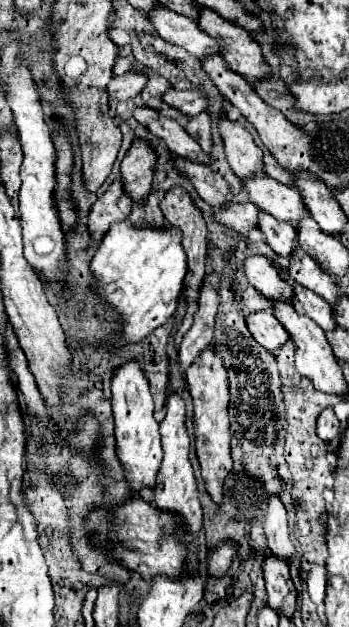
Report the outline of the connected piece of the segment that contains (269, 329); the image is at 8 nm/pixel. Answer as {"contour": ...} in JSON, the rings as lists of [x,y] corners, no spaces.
{"contour":[[[271,311],[249,313],[245,317],[245,323],[247,323],[253,339],[259,345],[263,345],[267,351],[279,349],[289,339],[287,337],[287,331],[283,329],[283,325],[275,319],[275,315]]]}

